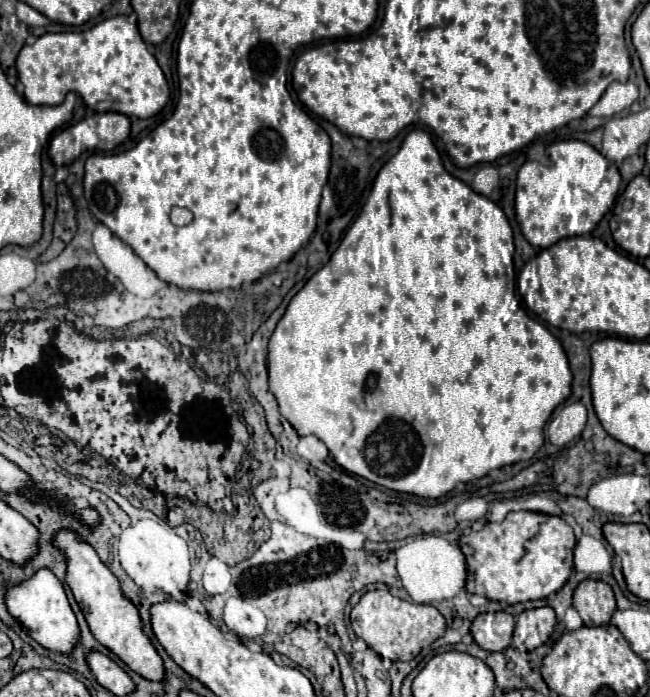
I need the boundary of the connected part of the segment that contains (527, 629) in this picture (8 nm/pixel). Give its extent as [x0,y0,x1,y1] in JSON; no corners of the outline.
[515,606,557,650]

